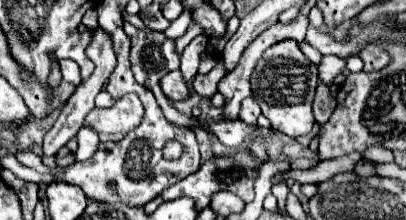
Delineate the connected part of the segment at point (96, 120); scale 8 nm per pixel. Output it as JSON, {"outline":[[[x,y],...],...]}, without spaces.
{"outline":[[[128,94],[122,100],[118,100],[112,108],[94,108],[86,120],[84,126],[92,128],[94,132],[130,132],[136,128],[142,120],[144,108],[136,94]]]}

